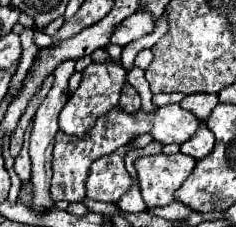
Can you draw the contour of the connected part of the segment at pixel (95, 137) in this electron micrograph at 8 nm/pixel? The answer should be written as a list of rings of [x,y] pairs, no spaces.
[[[167,105],[157,109],[155,113],[145,113],[145,111],[137,111],[133,115],[125,113],[123,109],[115,109],[111,111],[111,115],[107,115],[107,119],[99,119],[99,123],[89,131],[87,139],[71,139],[69,135],[63,135],[61,131],[55,137],[55,149],[53,149],[53,183],[51,183],[51,199],[53,201],[81,201],[85,197],[85,179],[87,179],[87,171],[89,165],[97,159],[103,157],[111,151],[115,151],[117,147],[125,145],[129,139],[133,139],[135,135],[143,135],[143,133],[151,133],[155,141],[161,143],[185,143],[189,141],[199,127],[203,125],[201,119],[197,119],[195,115],[191,115],[191,111],[181,109],[181,105]]]

